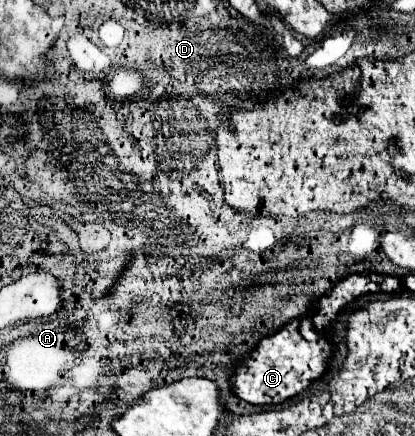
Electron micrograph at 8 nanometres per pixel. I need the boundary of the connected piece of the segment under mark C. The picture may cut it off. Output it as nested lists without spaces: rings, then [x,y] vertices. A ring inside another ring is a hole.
[[[296,320],[286,324],[286,328],[278,330],[270,338],[264,338],[258,348],[244,358],[244,362],[236,368],[236,376],[232,376],[232,388],[236,396],[252,404],[282,404],[326,374],[328,362],[334,356],[334,342],[326,338],[308,342],[300,334],[298,324],[300,322]]]

